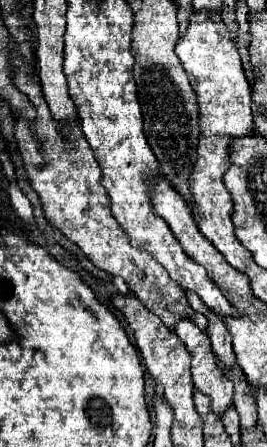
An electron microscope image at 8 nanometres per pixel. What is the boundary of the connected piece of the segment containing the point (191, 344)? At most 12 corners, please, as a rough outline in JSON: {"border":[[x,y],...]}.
{"border":[[189,319],[173,333],[193,357],[195,389],[215,415],[231,407],[233,383],[217,365],[207,333]]}

